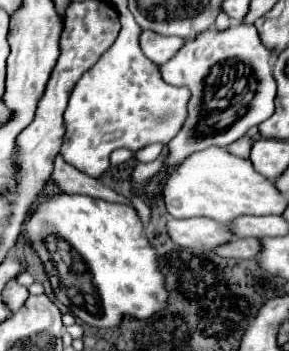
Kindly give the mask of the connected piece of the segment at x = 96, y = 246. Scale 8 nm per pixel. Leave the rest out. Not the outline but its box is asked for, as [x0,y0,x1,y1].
[23,191,167,327]

